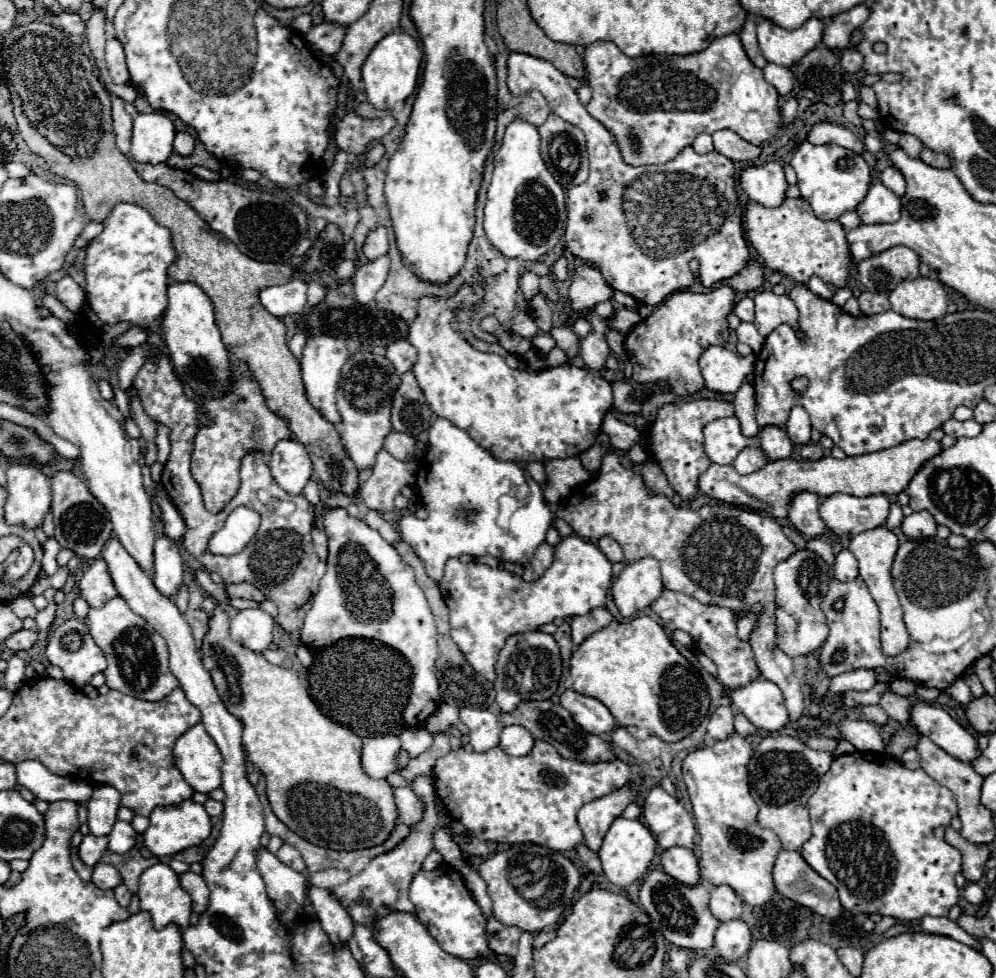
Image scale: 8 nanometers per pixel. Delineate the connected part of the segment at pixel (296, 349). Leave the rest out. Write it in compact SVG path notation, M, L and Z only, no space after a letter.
M301 331L299 333L295 333L293 337L291 337L291 341L289 341L289 349L291 349L291 353L299 359L301 357L301 353L303 353L303 345L305 345L305 335L301 335Z

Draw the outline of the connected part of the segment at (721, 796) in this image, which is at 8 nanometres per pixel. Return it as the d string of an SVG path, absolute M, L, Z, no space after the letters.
M733 733L711 747L701 745L683 759L683 781L693 803L695 825L701 835L699 873L711 885L731 887L749 905L765 905L773 893L773 859L781 851L781 841L757 823L757 803L749 793L747 765L753 745L747 737Z

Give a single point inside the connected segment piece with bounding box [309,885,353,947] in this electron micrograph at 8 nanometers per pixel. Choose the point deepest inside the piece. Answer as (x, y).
(333, 918)

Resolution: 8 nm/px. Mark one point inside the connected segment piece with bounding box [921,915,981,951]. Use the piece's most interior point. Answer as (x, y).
(939, 925)

